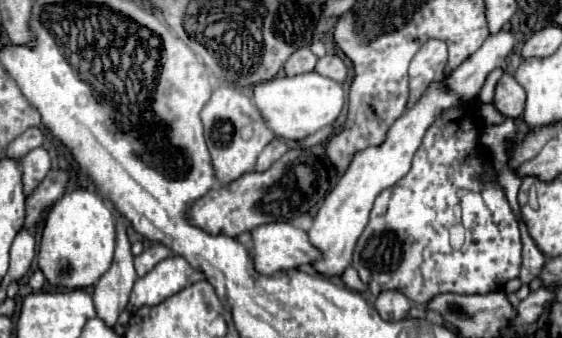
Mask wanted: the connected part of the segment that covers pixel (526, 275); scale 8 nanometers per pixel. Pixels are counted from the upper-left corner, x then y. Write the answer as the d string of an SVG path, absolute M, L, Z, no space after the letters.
M520 221L520 231L522 231L522 245L524 245L524 251L522 251L522 271L520 271L520 281L522 283L530 283L544 267L546 263L546 257L540 253L540 249L536 247L536 243L532 241L532 237L528 235L524 223Z

